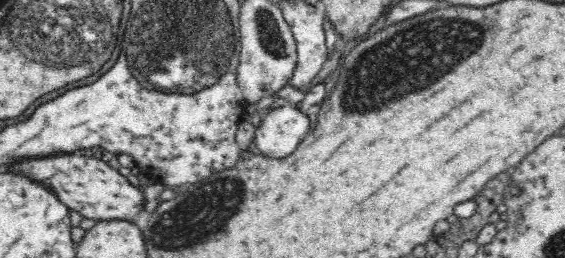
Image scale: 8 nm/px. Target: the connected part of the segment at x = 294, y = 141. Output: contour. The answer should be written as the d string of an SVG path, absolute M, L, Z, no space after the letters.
M296 105L270 109L256 128L254 151L276 159L290 155L310 131L310 119L302 111Z

